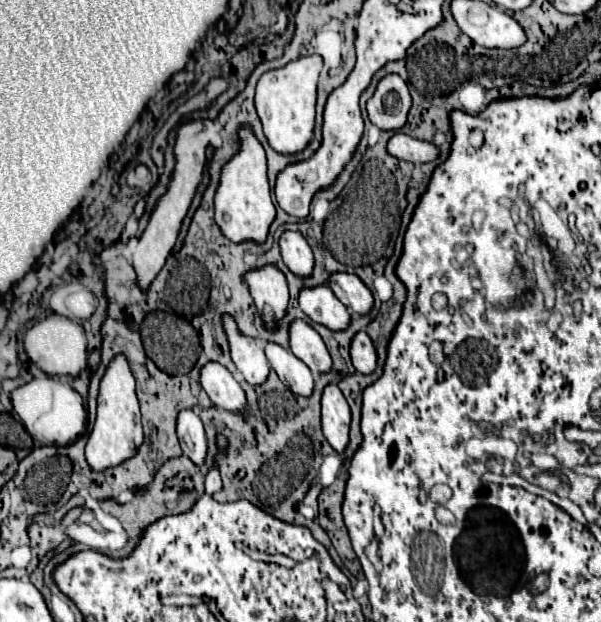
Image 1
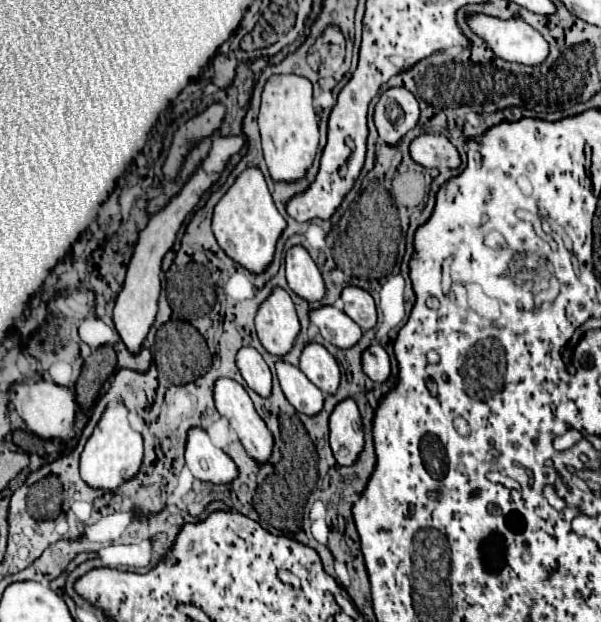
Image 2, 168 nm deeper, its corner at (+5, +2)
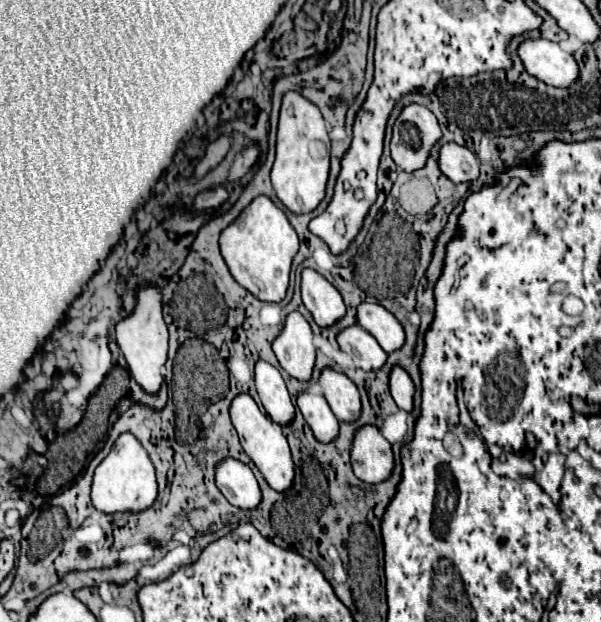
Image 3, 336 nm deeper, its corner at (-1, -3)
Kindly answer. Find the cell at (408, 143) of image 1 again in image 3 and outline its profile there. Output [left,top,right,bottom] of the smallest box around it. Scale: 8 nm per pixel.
[438,143,478,183]

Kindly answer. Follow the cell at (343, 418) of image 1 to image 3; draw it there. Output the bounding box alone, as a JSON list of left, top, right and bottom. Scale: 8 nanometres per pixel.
[350,425,394,483]

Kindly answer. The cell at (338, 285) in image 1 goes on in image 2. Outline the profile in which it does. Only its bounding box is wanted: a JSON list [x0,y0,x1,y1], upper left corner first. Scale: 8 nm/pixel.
[342,286,378,332]

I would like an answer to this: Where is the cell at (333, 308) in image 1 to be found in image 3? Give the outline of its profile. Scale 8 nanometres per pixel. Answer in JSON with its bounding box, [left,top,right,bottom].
[336,323,386,371]

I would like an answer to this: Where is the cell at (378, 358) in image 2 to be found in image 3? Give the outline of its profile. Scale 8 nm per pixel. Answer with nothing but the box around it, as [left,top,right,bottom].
[390,365,414,411]

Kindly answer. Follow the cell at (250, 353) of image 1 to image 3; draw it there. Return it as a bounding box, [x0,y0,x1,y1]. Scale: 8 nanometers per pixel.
[254,361,294,425]

